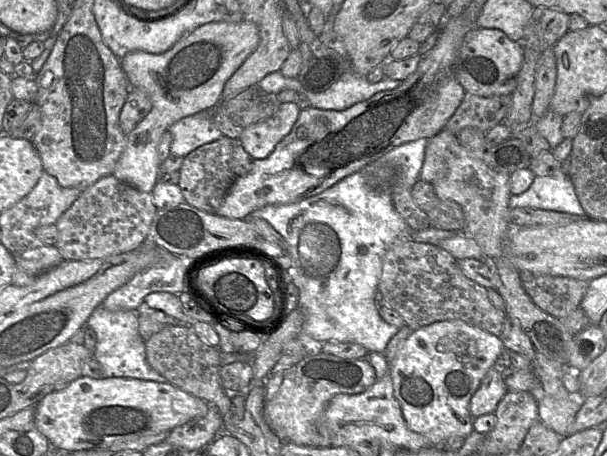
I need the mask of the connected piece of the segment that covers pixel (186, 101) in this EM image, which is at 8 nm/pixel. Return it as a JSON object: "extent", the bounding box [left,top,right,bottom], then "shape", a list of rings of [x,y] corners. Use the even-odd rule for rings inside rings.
{"extent":[113,19,260,194],"shape":[[[242,19],[239,22],[212,22],[201,25],[186,34],[169,50],[161,54],[134,51],[121,59],[121,66],[131,88],[144,90],[152,101],[152,108],[146,117],[126,135],[126,147],[116,163],[113,176],[144,193],[152,194],[158,182],[159,160],[157,148],[161,136],[180,119],[203,111],[211,111],[222,101],[226,82],[239,69],[247,57],[257,48],[260,41],[255,23]]]}

